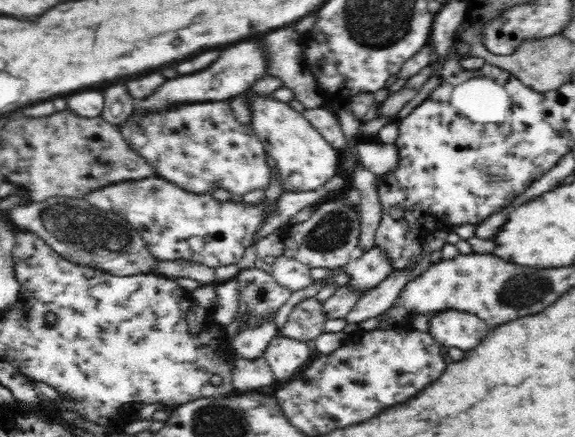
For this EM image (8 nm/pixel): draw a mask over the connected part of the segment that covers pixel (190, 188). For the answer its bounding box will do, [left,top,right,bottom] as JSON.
[119,42,271,196]

